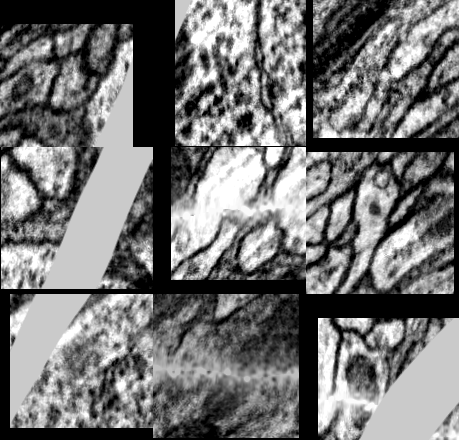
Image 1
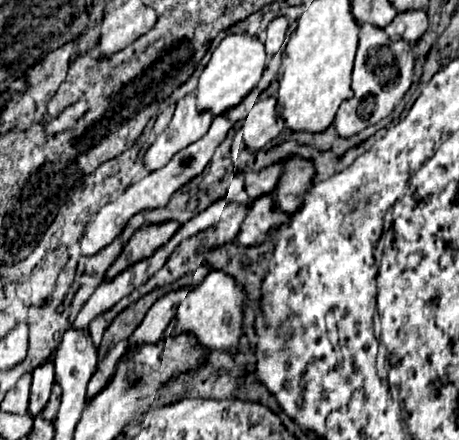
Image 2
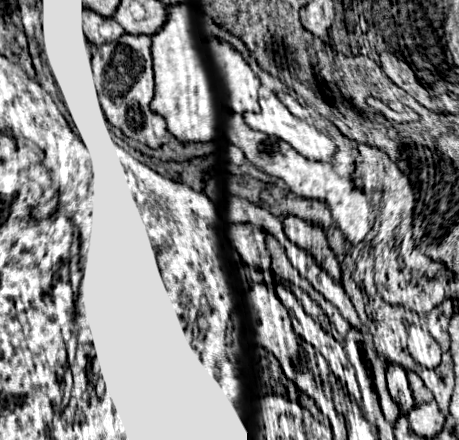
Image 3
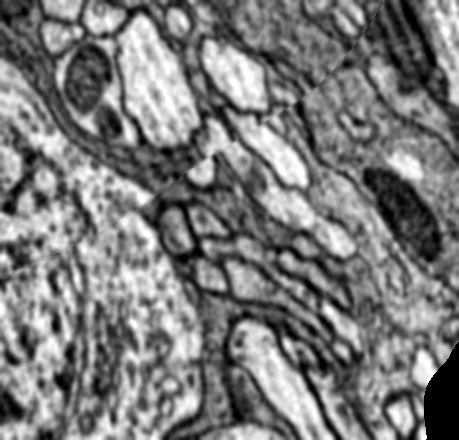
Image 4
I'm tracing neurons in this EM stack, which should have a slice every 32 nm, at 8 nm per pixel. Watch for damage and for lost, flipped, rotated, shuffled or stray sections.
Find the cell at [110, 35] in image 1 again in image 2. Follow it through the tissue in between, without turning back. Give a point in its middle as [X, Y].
[293, 185]

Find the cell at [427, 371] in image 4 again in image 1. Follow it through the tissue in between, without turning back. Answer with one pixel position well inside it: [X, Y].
[312, 185]

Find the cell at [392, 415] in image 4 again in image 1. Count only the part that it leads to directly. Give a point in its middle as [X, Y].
[342, 206]

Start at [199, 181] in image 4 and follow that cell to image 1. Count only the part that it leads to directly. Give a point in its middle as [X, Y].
[259, 247]

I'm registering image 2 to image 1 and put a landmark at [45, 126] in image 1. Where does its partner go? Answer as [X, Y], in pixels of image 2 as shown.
[236, 257]

